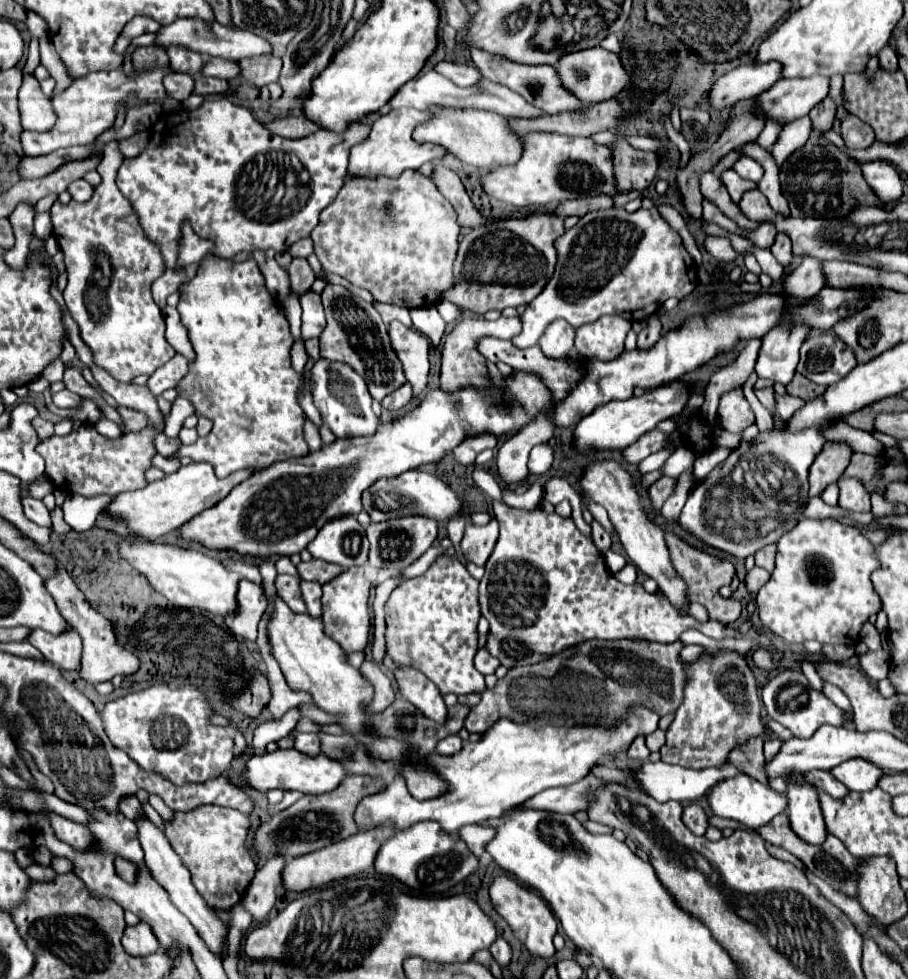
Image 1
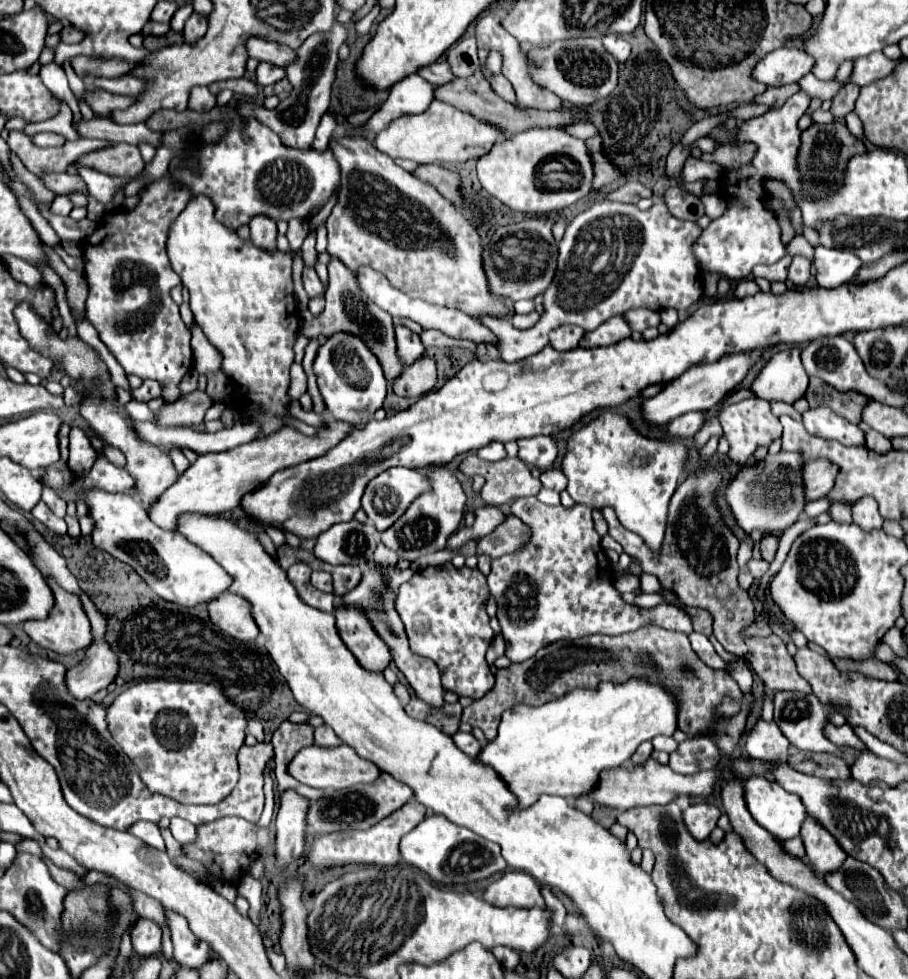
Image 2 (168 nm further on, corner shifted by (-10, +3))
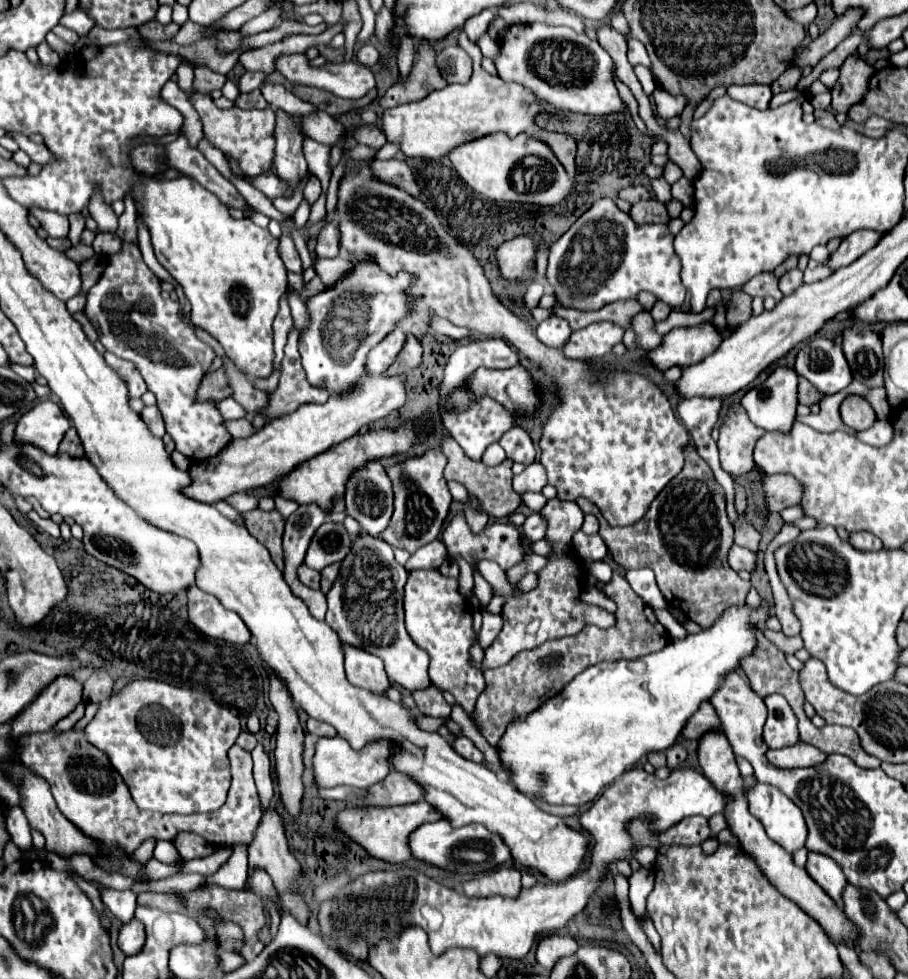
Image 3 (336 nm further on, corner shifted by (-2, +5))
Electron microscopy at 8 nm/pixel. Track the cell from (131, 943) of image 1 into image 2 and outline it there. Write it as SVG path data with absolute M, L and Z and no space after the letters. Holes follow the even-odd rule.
M139 918L131 934L133 950L141 956L151 956L161 950L161 938L163 938L163 930L159 928L159 924L147 918Z

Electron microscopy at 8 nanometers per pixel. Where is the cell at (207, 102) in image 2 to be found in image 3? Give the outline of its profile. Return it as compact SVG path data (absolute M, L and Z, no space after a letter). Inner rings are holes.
M193 94L191 102L201 116L205 138L219 148L225 156L239 160L239 168L247 178L255 178L263 172L273 170L275 156L275 110L271 106L263 110L241 110L237 106L229 110L221 110L213 104L211 96Z

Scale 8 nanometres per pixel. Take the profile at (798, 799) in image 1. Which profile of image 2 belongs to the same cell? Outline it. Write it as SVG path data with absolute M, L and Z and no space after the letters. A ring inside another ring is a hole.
M809 814L807 822L803 822L801 838L811 864L823 874L837 870L847 856L843 854L839 842L835 842L835 838L831 838L831 834L827 834L827 830L823 830L823 826L819 826L819 822L815 822L815 818L811 818Z

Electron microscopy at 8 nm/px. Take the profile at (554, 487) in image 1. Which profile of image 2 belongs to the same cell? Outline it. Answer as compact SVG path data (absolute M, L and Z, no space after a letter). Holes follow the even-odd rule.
M559 468L545 470L539 480L541 480L541 484L543 484L545 488L551 488L551 490L558 492L563 491L567 486L567 478L565 478L565 474L563 474Z

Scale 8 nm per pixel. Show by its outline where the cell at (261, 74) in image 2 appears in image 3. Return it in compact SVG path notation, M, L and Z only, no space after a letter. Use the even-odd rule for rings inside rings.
M245 72L239 78L239 92L251 92L251 90L259 88L259 84L261 84L263 78L265 78L263 72Z

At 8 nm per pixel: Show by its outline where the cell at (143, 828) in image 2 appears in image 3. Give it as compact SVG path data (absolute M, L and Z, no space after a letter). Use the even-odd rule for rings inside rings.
M157 841L153 851L153 857L165 864L179 864L183 859L179 856L177 848L169 841Z

